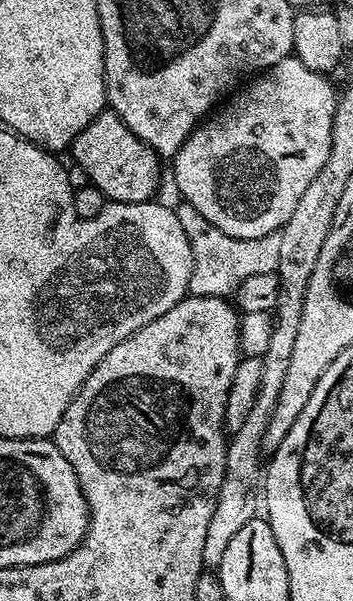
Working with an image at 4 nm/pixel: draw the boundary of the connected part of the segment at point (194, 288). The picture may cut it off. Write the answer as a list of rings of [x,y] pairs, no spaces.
[[[181,202],[176,209],[179,225],[187,233],[192,251],[192,273],[188,292],[195,296],[230,296],[249,276],[276,272],[279,263],[280,232],[265,234],[261,238],[237,239],[213,225],[194,206]]]

